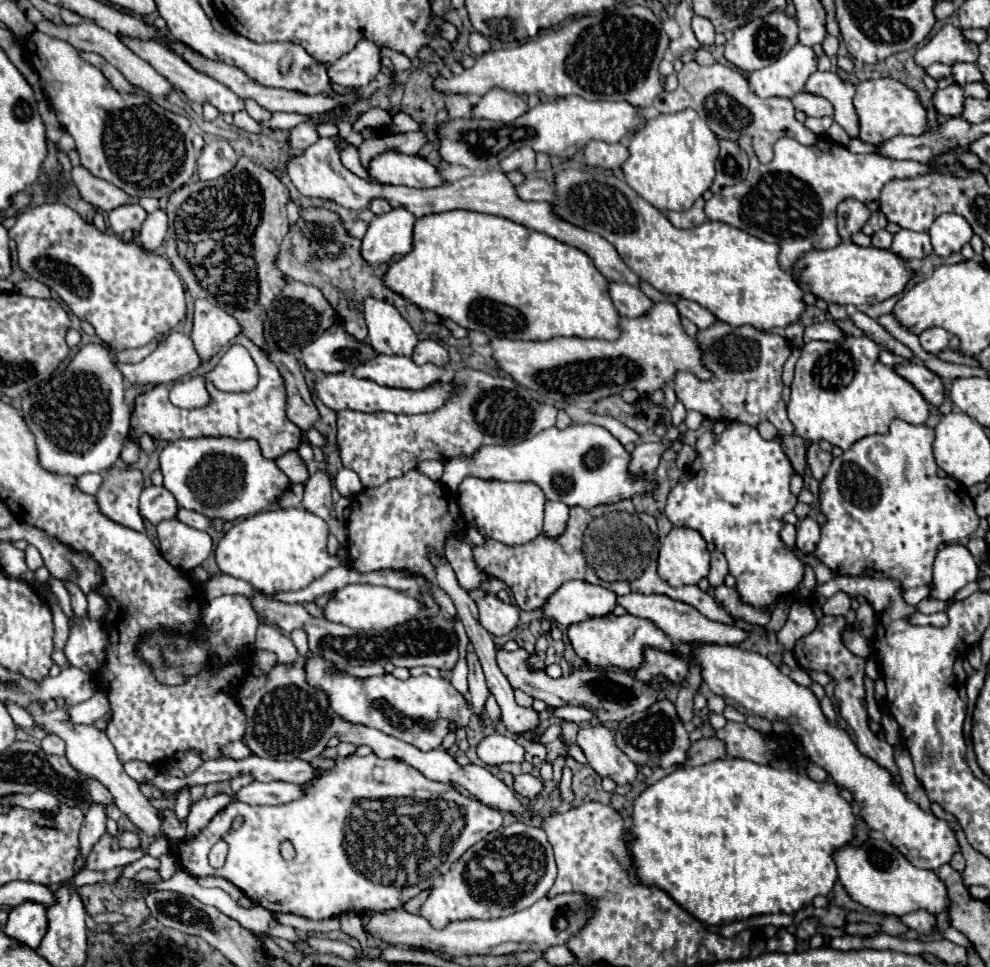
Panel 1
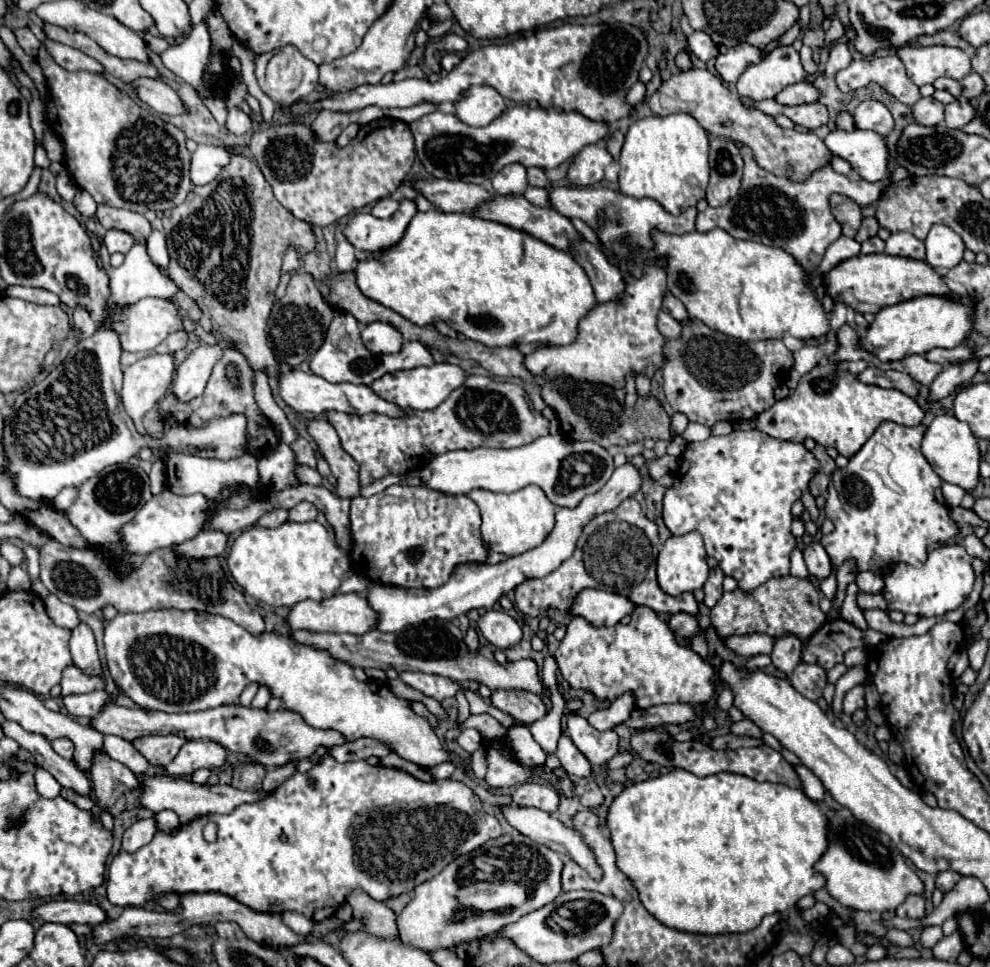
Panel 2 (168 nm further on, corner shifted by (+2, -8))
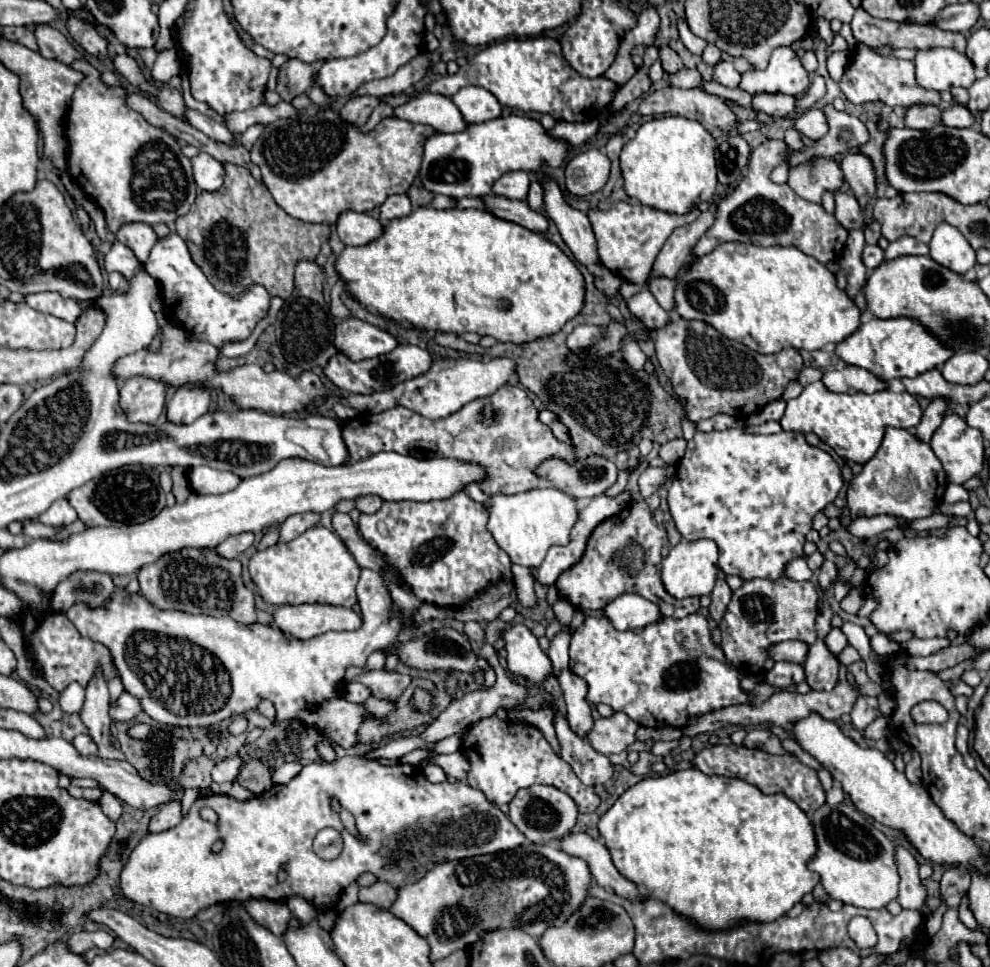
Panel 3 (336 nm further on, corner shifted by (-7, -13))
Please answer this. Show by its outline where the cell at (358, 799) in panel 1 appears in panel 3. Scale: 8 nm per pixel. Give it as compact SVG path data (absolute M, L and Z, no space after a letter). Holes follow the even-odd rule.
M342 757L332 763L310 763L290 783L274 785L268 793L248 801L234 801L228 795L196 799L188 817L182 819L174 829L150 833L138 843L138 849L130 853L130 861L120 873L120 885L128 901L184 919L190 919L200 909L210 905L246 901L250 897L262 897L268 901L302 897L318 911L332 911L338 905L342 891L362 873L372 873L378 881L390 881L394 889L400 889L402 885L410 885L410 881L418 881L418 877L424 877L430 869L434 869L434 865L440 865L442 861L506 851L522 845L522 841L524 835L518 831L518 827L492 801L488 801L484 793L478 793L478 789L472 789L462 781L434 785L424 777L420 767L402 763L384 767L378 761L366 761L362 757ZM330 795L336 795L340 805L354 815L360 839L344 829L340 815L328 803ZM386 805L390 805L390 817L386 817ZM202 807L210 807L218 813L216 825L200 817ZM324 827L334 827L344 839L344 851L334 861L320 859L312 851L312 839ZM216 841L222 841L222 849L218 853L212 851ZM282 863L288 865L288 877L280 883L276 875Z

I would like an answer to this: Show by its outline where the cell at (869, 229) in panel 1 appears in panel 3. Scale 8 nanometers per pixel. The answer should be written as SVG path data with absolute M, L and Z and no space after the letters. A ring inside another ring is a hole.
M872 221L872 223L868 223L868 225L864 227L864 237L866 237L866 243L878 243L878 239L882 237L878 221Z

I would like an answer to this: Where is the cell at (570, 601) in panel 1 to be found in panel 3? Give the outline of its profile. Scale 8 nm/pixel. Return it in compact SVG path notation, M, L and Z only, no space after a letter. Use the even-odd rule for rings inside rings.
M624 593L606 605L604 615L618 631L632 631L642 629L650 623L656 623L662 615L652 601L638 597L634 593Z

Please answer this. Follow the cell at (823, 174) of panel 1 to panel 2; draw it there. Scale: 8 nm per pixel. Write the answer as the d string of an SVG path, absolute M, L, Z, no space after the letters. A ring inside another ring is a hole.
M743 146L741 156L745 160L743 168L743 182L739 188L739 194L729 200L725 206L719 208L707 208L697 214L697 232L709 232L713 228L721 228L733 238L741 240L753 240L763 242L767 246L783 248L785 252L797 256L797 262L803 268L817 268L821 262L821 256L829 248L833 240L839 238L841 228L839 222L833 218L829 208L829 196L831 194L845 194L853 198L857 204L873 204L879 200L881 190L889 184L889 180L881 180L877 184L869 184L865 180L849 180L843 174L837 174L831 166L823 166L817 172L811 174L807 182L793 184L787 178L777 178L775 174L763 170L757 166L753 152Z

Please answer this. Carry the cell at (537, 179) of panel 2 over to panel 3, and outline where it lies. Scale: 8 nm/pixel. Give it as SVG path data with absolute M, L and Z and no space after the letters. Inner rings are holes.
M534 179L534 181L530 183L528 205L530 205L534 211L538 211L538 209L544 207L544 185L542 185L542 181L538 181L538 179Z

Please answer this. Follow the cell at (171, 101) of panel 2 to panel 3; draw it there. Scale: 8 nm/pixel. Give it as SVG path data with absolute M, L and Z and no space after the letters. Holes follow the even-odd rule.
M186 107L186 111L184 111L184 119L186 119L190 125L194 125L196 129L200 129L202 133L206 133L206 135L208 135L210 139L214 139L214 141L234 143L232 133L230 133L224 125L216 123L214 119L210 119L210 117L206 117L206 115L194 111L194 109L188 109L188 107Z

